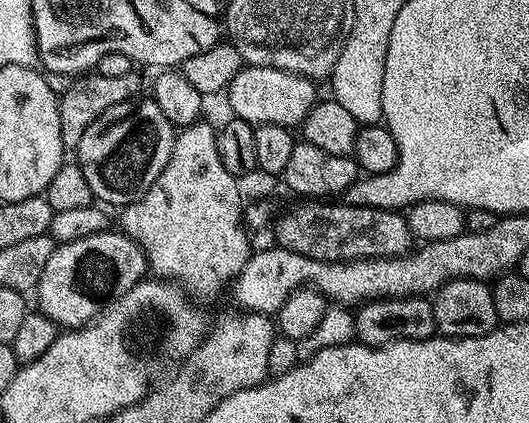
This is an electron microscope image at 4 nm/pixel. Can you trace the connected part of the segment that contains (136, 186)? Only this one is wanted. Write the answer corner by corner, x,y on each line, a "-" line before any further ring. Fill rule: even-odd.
151,97
127,99
114,105
94,120
82,133
82,141
74,148
75,162
79,163
93,196
101,204
132,203
166,169
178,131
158,109

